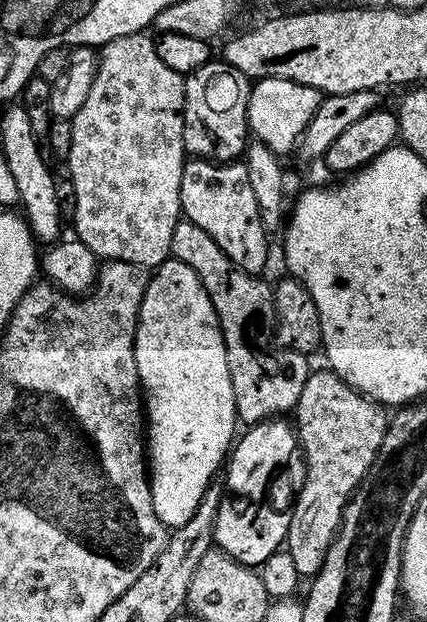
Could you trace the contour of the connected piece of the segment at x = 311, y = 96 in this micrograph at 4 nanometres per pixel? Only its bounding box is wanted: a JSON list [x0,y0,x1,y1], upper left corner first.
[247,78,321,154]

